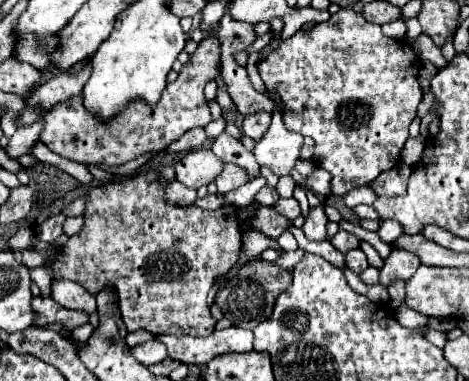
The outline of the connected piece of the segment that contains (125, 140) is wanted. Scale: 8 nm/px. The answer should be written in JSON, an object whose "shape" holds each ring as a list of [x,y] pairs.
{"shape":[[[206,35],[198,43],[198,49],[190,55],[190,61],[178,73],[178,79],[166,85],[156,105],[148,105],[146,101],[132,101],[132,105],[128,105],[128,109],[124,109],[120,117],[112,117],[112,121],[104,125],[104,121],[96,121],[96,117],[88,117],[88,109],[84,109],[80,97],[72,97],[68,101],[62,101],[60,105],[52,105],[52,109],[44,115],[44,129],[40,133],[40,141],[52,153],[58,153],[70,161],[84,165],[106,163],[110,167],[118,167],[138,159],[140,155],[166,149],[186,131],[194,127],[204,127],[204,117],[208,117],[204,87],[208,81],[220,75],[218,65],[220,41],[212,35]]]}

